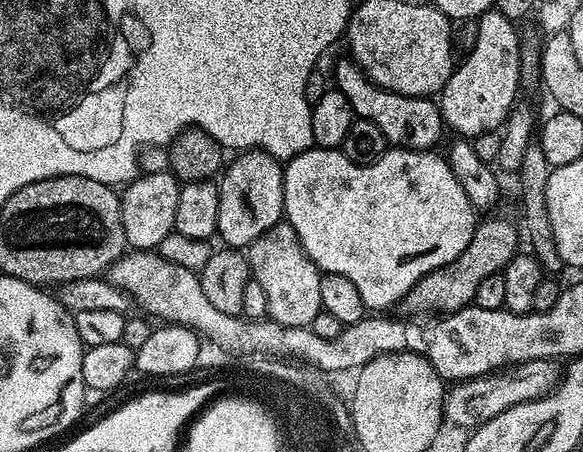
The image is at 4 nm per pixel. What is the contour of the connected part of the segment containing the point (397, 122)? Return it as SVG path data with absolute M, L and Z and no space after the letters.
M351 59L340 61L336 65L334 87L350 99L353 114L370 119L386 135L389 146L401 149L427 149L436 147L440 141L440 132L445 132L444 118L440 115L440 106L427 97L407 97L368 80L359 65Z

